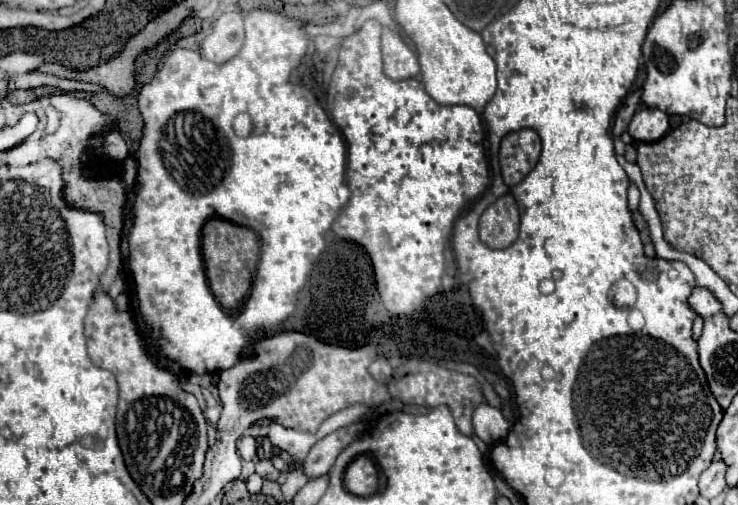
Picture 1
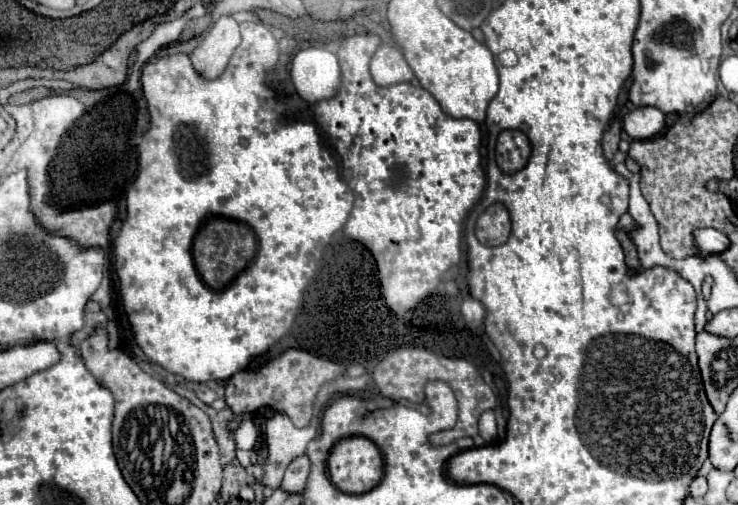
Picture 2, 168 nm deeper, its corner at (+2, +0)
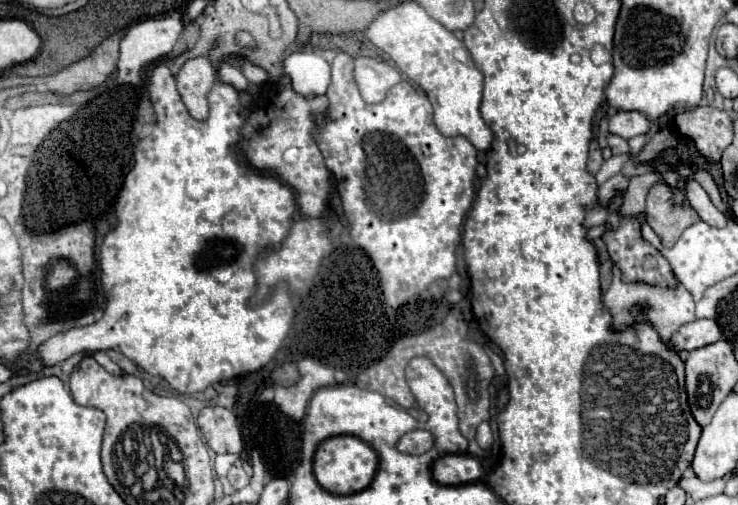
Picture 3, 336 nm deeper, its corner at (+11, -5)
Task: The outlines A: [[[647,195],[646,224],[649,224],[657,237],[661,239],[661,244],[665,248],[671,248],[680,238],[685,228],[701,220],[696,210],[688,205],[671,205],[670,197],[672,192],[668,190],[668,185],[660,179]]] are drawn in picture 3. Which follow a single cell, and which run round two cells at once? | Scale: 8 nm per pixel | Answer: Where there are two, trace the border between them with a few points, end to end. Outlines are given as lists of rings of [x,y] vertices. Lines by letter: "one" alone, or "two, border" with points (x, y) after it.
A: one

